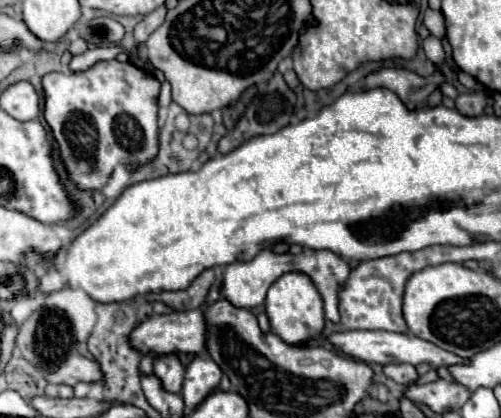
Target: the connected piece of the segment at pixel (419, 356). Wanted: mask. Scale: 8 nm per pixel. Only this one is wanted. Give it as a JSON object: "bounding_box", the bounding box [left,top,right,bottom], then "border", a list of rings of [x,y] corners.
{"bounding_box":[329,331,469,367],"border":[[[343,331],[343,333],[333,333],[329,337],[331,345],[335,349],[341,349],[343,353],[361,359],[365,363],[411,363],[411,365],[421,365],[429,363],[431,367],[451,367],[455,363],[469,363],[469,359],[459,359],[459,355],[451,355],[451,351],[443,351],[441,347],[435,347],[435,343],[427,343],[425,339],[419,339],[409,333],[389,333],[389,331]]]}

